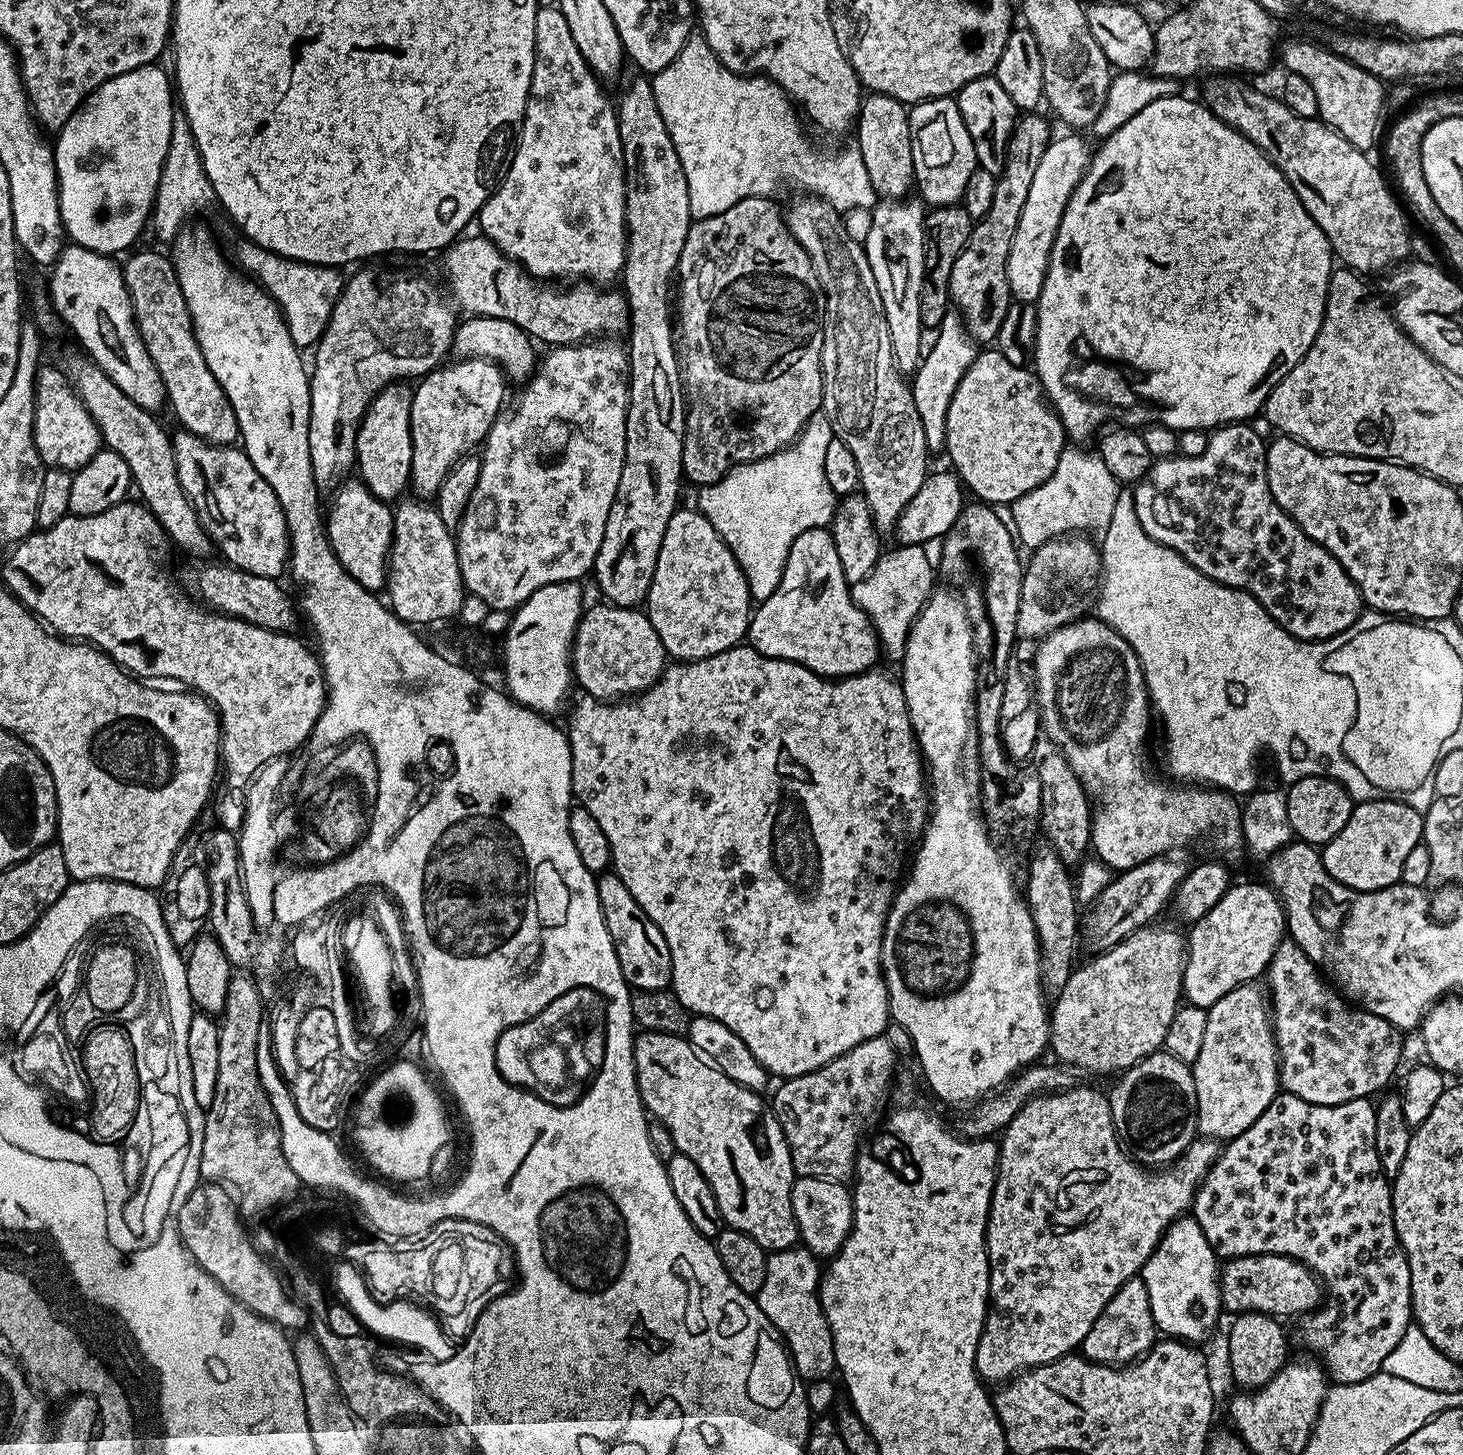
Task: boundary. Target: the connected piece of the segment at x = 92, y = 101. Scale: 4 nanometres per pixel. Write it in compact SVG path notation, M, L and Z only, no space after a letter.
M147 64L102 82L55 133L60 220L73 244L105 254L127 253L149 223L174 115L174 84L160 67Z

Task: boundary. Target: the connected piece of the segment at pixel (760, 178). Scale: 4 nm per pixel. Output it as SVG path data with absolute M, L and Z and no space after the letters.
M703 35L689 36L682 50L678 50L674 62L655 73L651 81L654 98L658 102L658 114L662 114L666 130L670 130L674 150L678 150L682 170L686 174L693 220L722 214L722 210L730 210L730 206L734 206L734 202L742 202L742 198L771 197L772 192L780 187L797 188L800 191L797 193L825 200L841 214L849 214L855 208L871 210L876 207L878 197L874 186L870 186L870 174L866 174L859 148L849 146L841 152L819 152L812 148L800 129L801 117L790 97L767 76L740 76L722 66Z

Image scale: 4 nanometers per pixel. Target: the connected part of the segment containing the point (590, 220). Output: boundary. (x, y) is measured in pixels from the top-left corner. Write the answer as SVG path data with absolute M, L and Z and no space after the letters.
M555 6L537 7L534 18L534 74L532 75L532 85L530 94L526 102L524 111L524 125L520 131L520 138L516 141L516 153L508 164L508 170L504 173L499 184L496 185L495 192L489 195L488 201L480 207L478 217L479 231L502 255L519 264L529 276L541 281L552 282L555 276L565 276L568 282L591 282L597 286L608 286L612 279L619 277L624 270L624 255L628 249L628 227L624 221L626 214L626 186L624 185L624 151L620 141L620 131L618 130L617 109L608 101L608 96L603 92L601 81L595 72L582 58L582 50L578 50L578 45L574 42L574 37L570 34L570 25L566 18L562 18L559 8Z

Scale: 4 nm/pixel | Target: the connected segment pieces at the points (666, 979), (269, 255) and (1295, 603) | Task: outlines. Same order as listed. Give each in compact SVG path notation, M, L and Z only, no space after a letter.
M614 874L601 875L596 881L596 889L606 930L610 930L610 938L618 954L618 966L622 966L624 981L629 989L642 992L665 991L672 983L672 955L670 946L666 946L666 938L662 938L662 930L658 930L646 910L634 902L634 894L626 890L622 878Z
M247 238L241 241L236 248L235 263L279 306L296 347L301 350L307 350L308 347L311 349L328 329L328 319L346 283L346 276L340 273L343 271L331 264L307 264L279 256L268 248L259 248Z
M1247 423L1225 424L1215 429L1209 435L1208 445L1202 454L1197 456L1177 454L1157 459L1153 463L1152 469L1141 478L1139 484L1135 485L1132 497L1134 498L1134 510L1138 514L1138 522L1142 526L1142 530L1146 530L1146 534L1150 534L1150 538L1160 542L1162 546L1170 546L1170 550L1174 550L1182 558L1186 558L1186 562L1190 562L1190 566L1194 566L1210 579L1235 588L1237 593L1249 592L1252 595L1249 597L1255 603L1262 605L1290 635L1297 636L1300 640L1329 640L1331 636L1337 636L1346 631L1362 615L1360 592L1357 590L1356 584L1346 574L1344 567L1324 547L1313 542L1274 498L1268 481L1268 454L1265 437L1259 436Z

